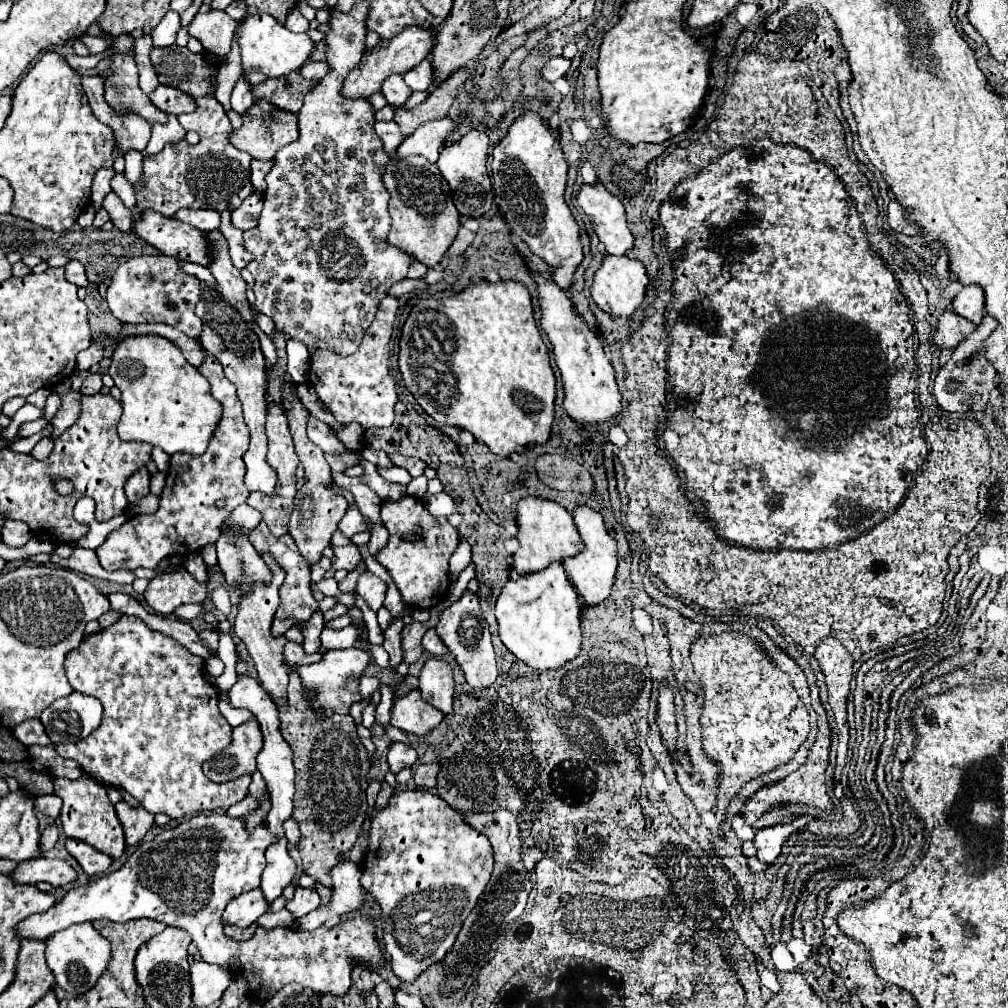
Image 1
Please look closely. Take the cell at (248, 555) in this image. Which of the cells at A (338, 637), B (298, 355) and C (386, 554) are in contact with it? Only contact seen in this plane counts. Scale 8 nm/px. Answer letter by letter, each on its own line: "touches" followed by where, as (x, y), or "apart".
A: apart
B: apart
C: apart

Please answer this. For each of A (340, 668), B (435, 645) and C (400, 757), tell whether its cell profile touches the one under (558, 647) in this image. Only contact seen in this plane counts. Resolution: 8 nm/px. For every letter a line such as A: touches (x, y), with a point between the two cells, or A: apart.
A: apart
B: apart
C: apart

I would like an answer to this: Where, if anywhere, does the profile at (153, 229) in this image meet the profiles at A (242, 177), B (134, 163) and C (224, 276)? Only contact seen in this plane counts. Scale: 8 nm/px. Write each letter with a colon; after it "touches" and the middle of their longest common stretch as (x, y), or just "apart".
A: touches (158, 212)
B: apart
C: touches (206, 247)

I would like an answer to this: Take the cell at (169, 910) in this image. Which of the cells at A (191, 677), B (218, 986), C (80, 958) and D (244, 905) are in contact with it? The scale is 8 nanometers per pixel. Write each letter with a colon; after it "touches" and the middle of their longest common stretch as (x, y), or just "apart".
A: touches (208, 811)
B: touches (218, 964)
C: touches (67, 927)
D: touches (231, 900)

